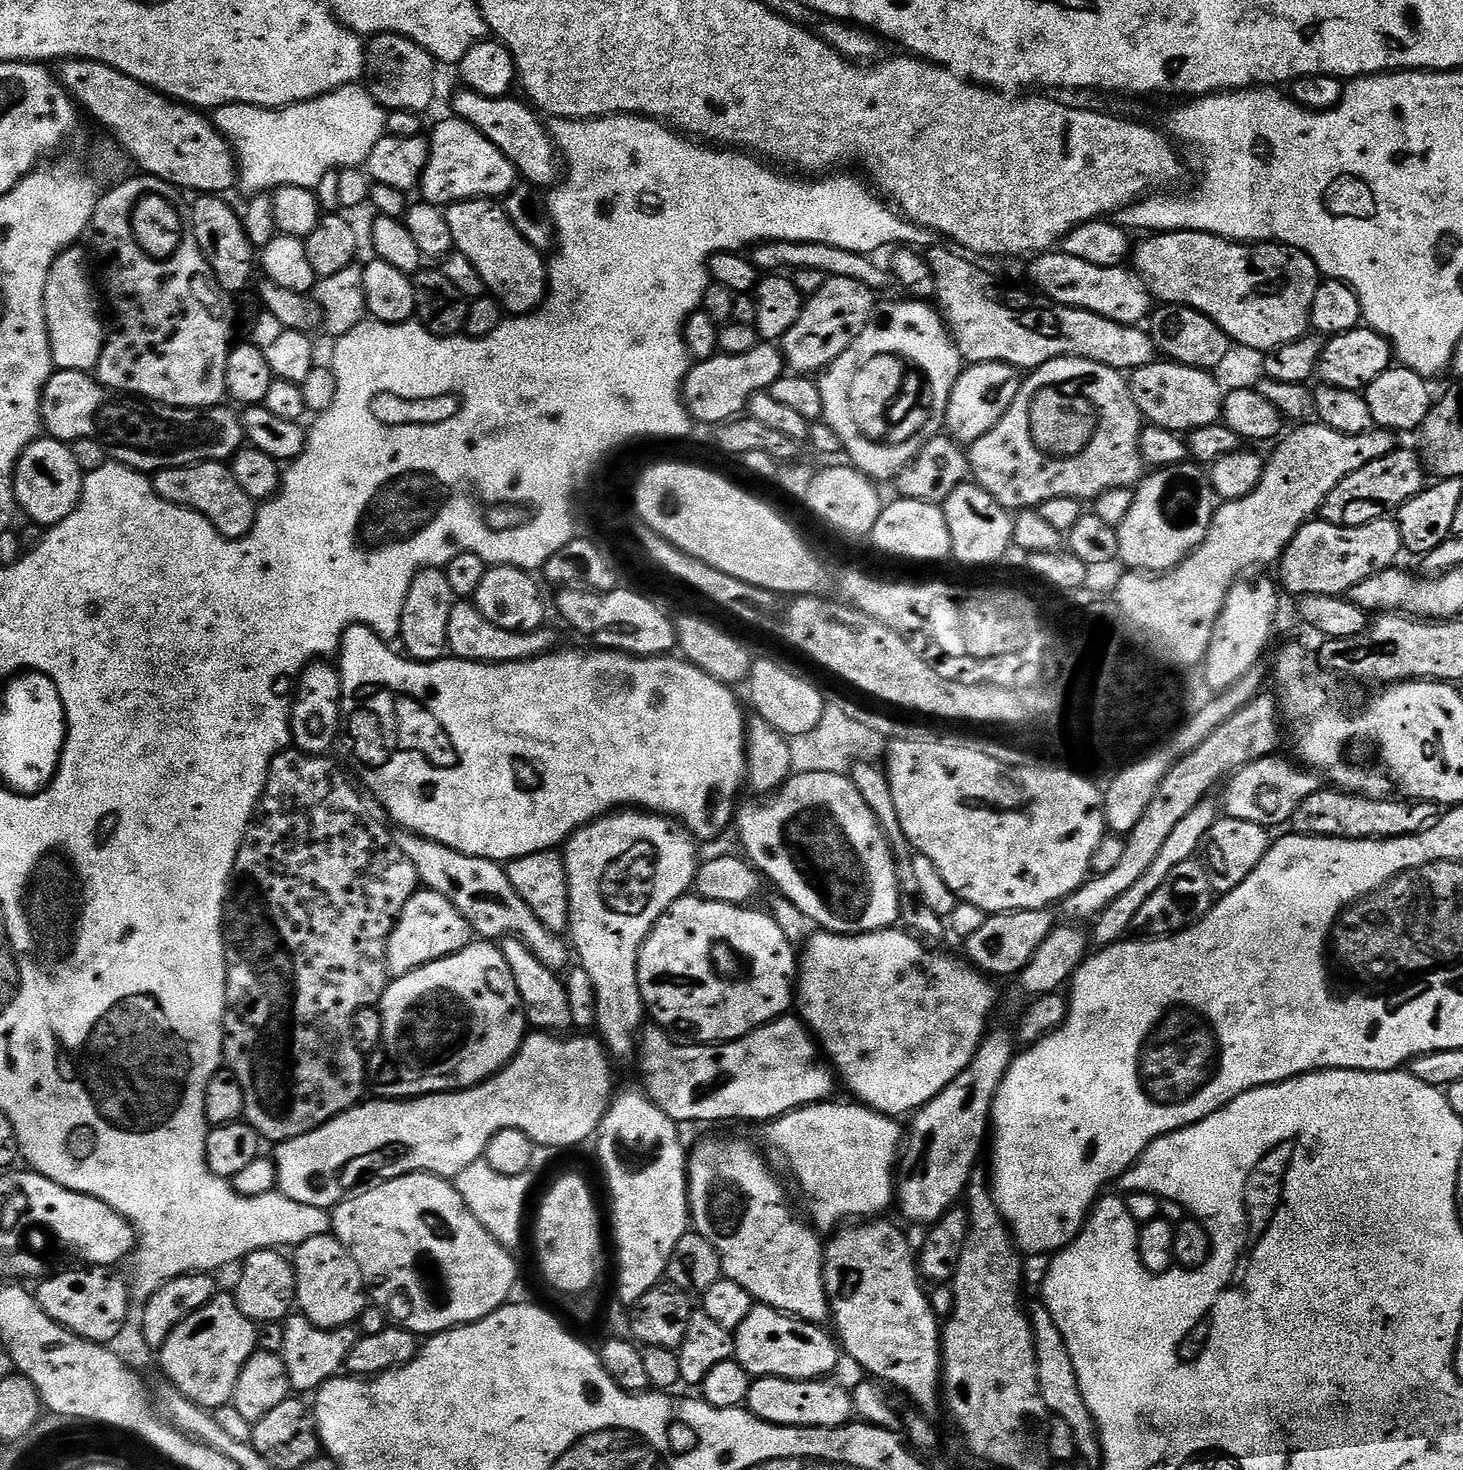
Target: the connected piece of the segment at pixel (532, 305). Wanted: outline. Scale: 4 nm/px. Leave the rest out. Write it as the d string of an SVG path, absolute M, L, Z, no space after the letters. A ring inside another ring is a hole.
M495 199L463 200L447 205L446 222L454 234L455 251L466 254L482 274L485 289L512 316L526 316L544 303L548 291L548 270L545 257L510 222L503 207Z

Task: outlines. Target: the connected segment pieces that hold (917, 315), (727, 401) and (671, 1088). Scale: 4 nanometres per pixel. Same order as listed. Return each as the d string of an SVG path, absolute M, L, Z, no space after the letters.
M900 299L904 300L877 303L862 334L818 376L823 423L834 430L841 449L852 459L851 467L873 482L891 481L916 457L917 449L908 448L908 444L915 445L925 435L928 424L933 424L936 430L944 428L946 406L962 371L962 357L939 311L922 300Z
M760 342L746 354L717 354L708 360L693 363L684 379L682 399L684 407L697 425L719 426L735 420L747 409L757 392L767 392L778 377L785 375L784 353L775 343Z
M785 1014L779 1020L756 1028L740 1040L726 1044L684 1042L675 1044L669 1033L659 1026L645 1027L638 1040L640 1076L648 1099L659 1106L672 1120L760 1120L771 1122L795 1108L827 1101L834 1084L834 1072L822 1055L811 1032L795 1015Z

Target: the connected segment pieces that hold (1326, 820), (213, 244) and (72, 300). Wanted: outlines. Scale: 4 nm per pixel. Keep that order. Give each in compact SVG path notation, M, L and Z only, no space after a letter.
M1332 786L1321 787L1319 792L1310 794L1298 810L1294 810L1290 828L1297 836L1329 836L1330 838L1346 838L1347 840L1388 840L1391 836L1413 836L1424 832L1431 824L1435 824L1442 815L1441 805L1423 802L1409 802L1403 798L1396 800L1372 800L1371 795L1358 796L1354 792L1337 790Z
M200 194L190 204L190 226L216 281L230 294L242 291L251 282L252 271L257 271L258 252L247 237L241 213L235 212L219 195Z
M80 246L67 248L54 262L46 278L44 309L53 365L60 370L91 373L104 349L106 324L100 321L100 304L96 301L88 256Z

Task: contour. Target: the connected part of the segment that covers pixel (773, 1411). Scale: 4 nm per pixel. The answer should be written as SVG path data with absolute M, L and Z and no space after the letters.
M762 1376L748 1385L746 1407L759 1420L779 1424L782 1428L842 1428L853 1419L852 1393L828 1378L818 1380L783 1380L777 1376Z

